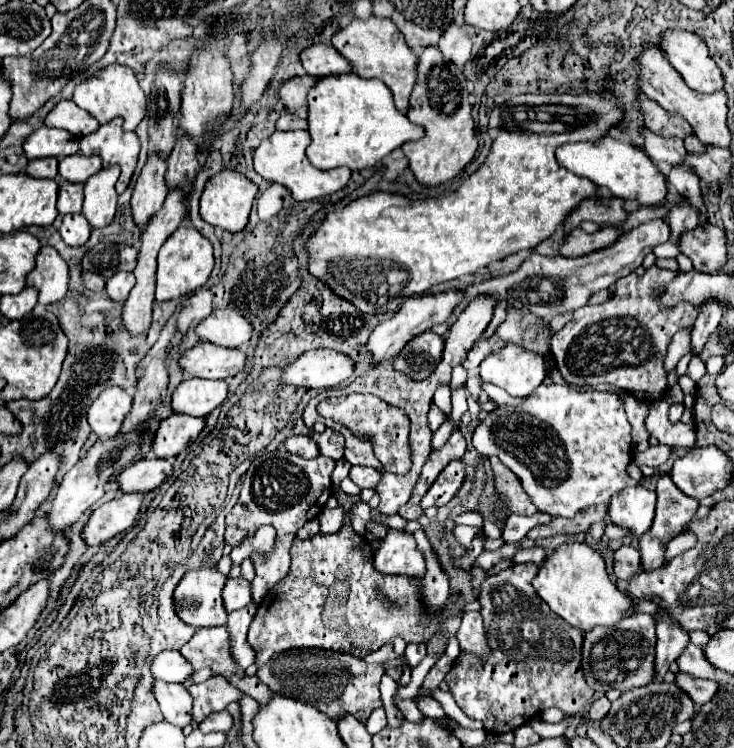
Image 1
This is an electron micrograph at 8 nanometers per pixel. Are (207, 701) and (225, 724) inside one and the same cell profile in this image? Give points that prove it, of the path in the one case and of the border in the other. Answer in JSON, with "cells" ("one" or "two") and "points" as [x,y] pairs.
{"cells":"two","points":[[199,723],[202,722],[202,720],[204,720],[204,718],[206,718],[208,714],[212,714],[212,712],[221,712],[222,710],[226,709]]}

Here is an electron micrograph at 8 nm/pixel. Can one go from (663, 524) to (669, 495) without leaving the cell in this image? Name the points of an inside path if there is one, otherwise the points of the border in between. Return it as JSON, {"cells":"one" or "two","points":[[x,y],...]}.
{"cells":"one","points":[[661,507]]}

